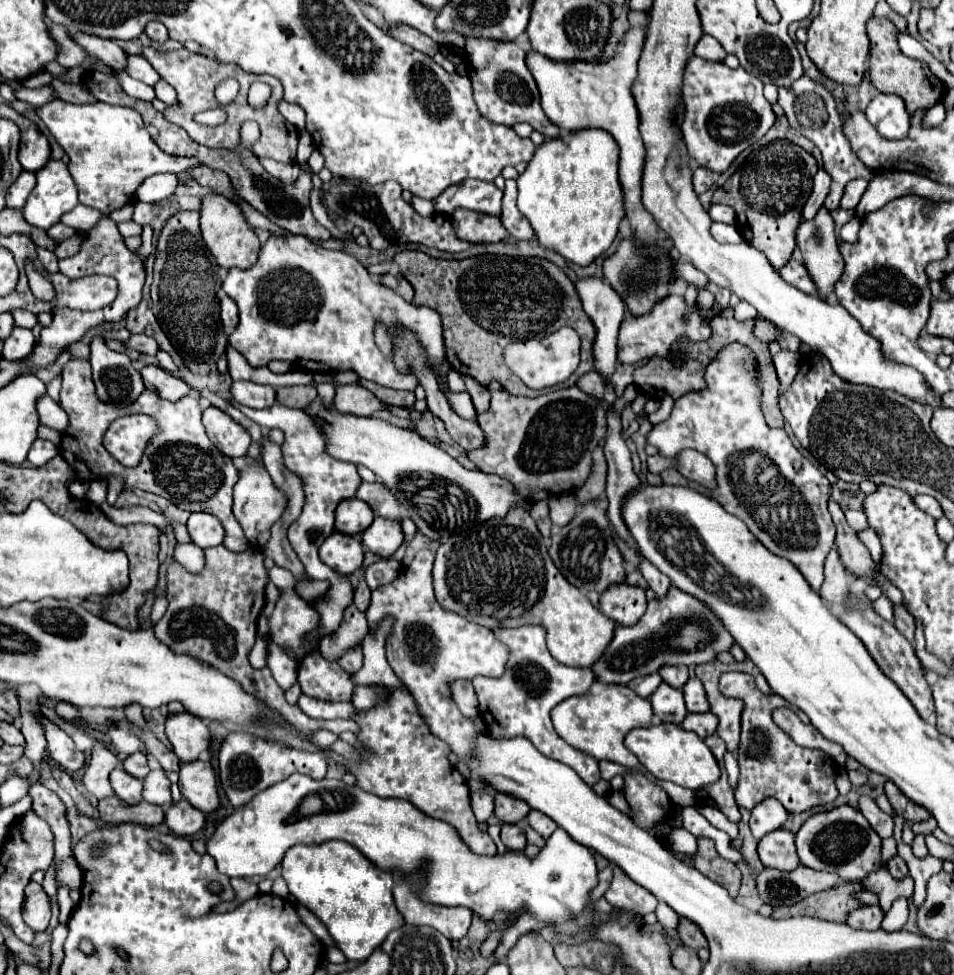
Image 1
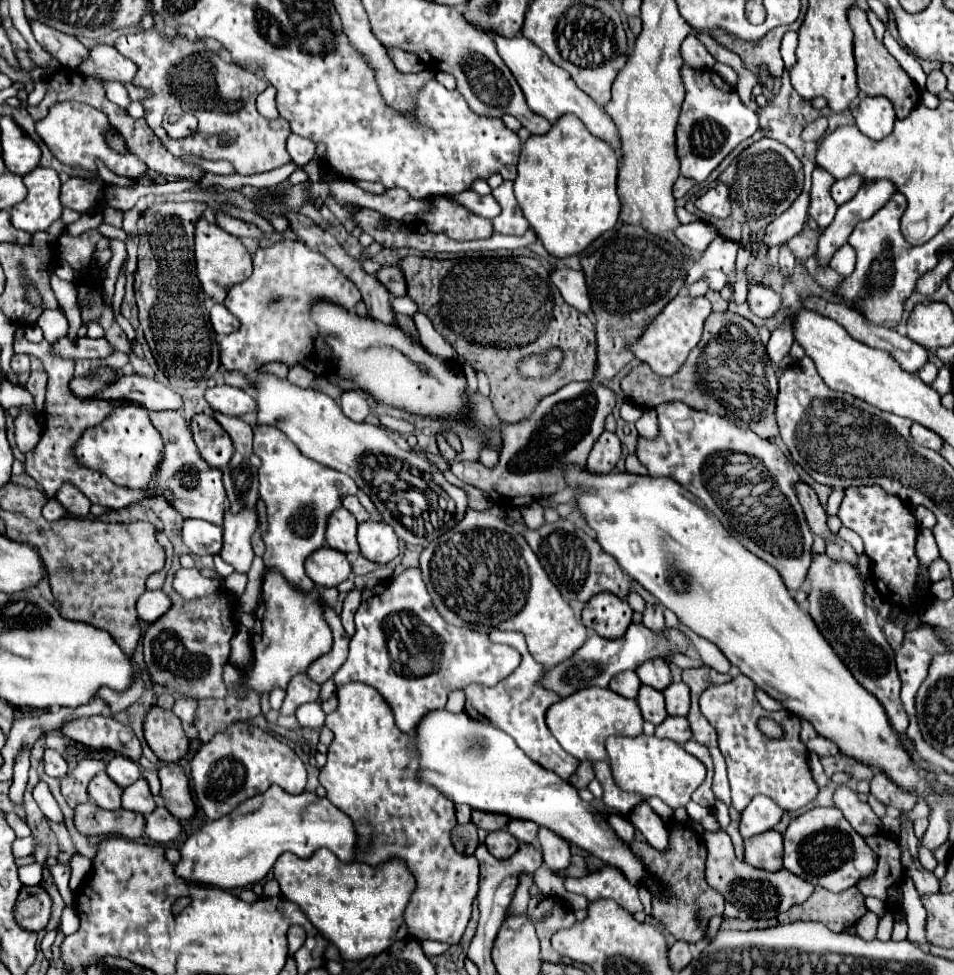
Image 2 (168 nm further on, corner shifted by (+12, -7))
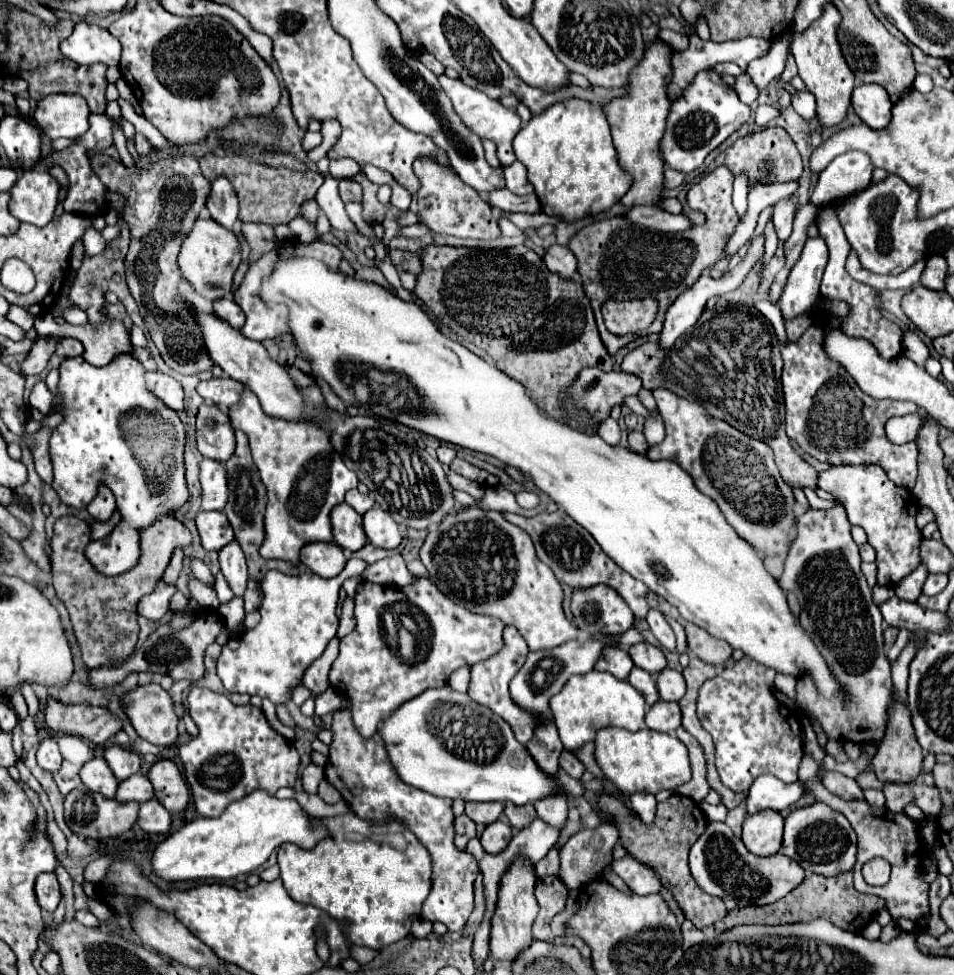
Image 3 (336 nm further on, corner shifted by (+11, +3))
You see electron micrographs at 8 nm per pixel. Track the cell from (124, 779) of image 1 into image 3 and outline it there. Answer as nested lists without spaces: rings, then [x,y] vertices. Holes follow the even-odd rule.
[[[91,759],[81,769],[81,781],[91,789],[105,797],[115,797],[119,781],[115,779],[113,771],[109,769],[105,759]]]

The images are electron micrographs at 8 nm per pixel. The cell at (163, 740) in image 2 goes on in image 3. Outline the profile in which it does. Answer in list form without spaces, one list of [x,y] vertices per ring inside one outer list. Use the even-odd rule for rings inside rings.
[[[149,683],[137,687],[123,697],[123,707],[135,731],[145,741],[159,747],[171,747],[177,741],[179,717],[175,715],[169,693],[161,685]]]

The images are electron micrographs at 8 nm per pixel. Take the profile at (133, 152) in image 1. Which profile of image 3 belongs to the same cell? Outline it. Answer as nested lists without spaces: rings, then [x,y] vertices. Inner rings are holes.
[[[51,95],[37,103],[35,121],[53,137],[79,137],[89,127],[89,105],[81,95]]]

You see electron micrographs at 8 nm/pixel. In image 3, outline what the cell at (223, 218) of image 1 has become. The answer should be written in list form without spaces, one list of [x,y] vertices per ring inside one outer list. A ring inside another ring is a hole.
[[[199,217],[183,241],[181,253],[179,253],[179,267],[183,277],[195,287],[195,291],[211,301],[221,297],[231,297],[231,285],[233,277],[237,273],[237,267],[241,263],[241,241],[239,237],[221,227],[211,217]]]

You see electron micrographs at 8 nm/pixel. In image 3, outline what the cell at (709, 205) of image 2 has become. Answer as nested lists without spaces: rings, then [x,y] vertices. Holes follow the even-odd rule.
[[[717,167],[687,191],[689,207],[703,211],[707,215],[707,223],[701,227],[693,227],[689,231],[681,231],[673,235],[673,233],[657,233],[651,229],[643,229],[641,225],[633,225],[633,221],[629,221],[627,217],[613,217],[583,227],[569,241],[569,249],[579,261],[579,275],[583,279],[583,289],[591,299],[591,307],[595,311],[603,345],[611,353],[611,357],[615,357],[619,349],[623,349],[627,343],[635,341],[637,337],[659,333],[663,329],[663,317],[667,307],[683,291],[687,291],[705,269],[711,269],[717,261],[723,259],[725,239],[735,231],[735,225],[739,221],[731,205],[733,179],[735,175],[727,167]],[[607,297],[617,301],[631,297],[639,297],[639,299],[653,297],[659,303],[659,311],[655,315],[655,321],[643,333],[617,337],[613,333],[605,333],[601,307],[607,301]]]

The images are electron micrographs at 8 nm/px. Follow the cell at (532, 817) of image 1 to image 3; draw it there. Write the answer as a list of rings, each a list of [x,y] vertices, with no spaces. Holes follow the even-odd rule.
[[[505,803],[505,815],[507,815],[509,823],[517,829],[523,829],[523,827],[531,825],[531,821],[535,821],[535,817],[537,817],[533,805],[517,807],[517,805],[511,805],[511,803]]]

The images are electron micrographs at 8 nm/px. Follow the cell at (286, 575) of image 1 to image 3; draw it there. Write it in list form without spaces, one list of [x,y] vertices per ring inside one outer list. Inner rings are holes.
[[[349,559],[343,573],[333,579],[317,577],[303,567],[299,575],[285,575],[277,569],[269,571],[261,581],[261,621],[257,627],[233,637],[223,647],[217,661],[217,673],[231,693],[247,693],[269,697],[275,705],[291,699],[291,689],[301,683],[305,669],[325,651],[327,643],[337,635],[337,593],[351,575],[361,575],[367,567],[361,559]]]

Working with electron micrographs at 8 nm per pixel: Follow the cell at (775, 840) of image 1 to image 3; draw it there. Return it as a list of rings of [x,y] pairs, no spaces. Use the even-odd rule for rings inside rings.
[[[771,809],[745,817],[741,839],[753,855],[775,855],[783,841],[783,817]]]

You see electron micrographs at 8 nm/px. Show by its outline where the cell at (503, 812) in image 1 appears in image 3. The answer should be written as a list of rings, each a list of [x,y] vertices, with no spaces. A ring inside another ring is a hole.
[[[467,803],[465,805],[465,813],[475,823],[489,825],[489,823],[493,823],[493,821],[497,821],[501,817],[503,803]]]

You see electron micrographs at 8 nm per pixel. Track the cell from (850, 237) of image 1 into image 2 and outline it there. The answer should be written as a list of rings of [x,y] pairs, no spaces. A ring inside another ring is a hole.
[[[846,243],[846,245],[842,245],[842,247],[834,253],[834,257],[832,257],[832,261],[830,261],[830,267],[832,267],[836,273],[840,273],[842,277],[848,277],[848,275],[854,271],[854,261],[856,261],[854,249]]]

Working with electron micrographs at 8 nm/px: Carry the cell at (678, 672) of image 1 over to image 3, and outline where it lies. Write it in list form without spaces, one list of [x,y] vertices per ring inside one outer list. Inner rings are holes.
[[[637,643],[629,649],[629,655],[633,663],[641,669],[645,669],[651,675],[661,673],[667,667],[667,659],[659,647],[653,647],[649,643]]]

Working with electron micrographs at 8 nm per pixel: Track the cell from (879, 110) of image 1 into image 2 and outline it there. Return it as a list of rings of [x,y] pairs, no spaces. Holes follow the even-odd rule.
[[[864,97],[856,109],[852,109],[858,129],[870,139],[884,139],[892,133],[896,115],[886,97]]]

